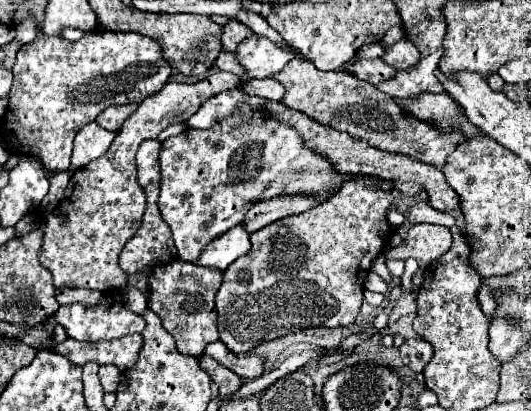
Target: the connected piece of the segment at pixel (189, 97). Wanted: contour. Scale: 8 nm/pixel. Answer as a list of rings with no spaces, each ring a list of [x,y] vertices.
[[[216,71],[210,77],[186,85],[170,81],[154,97],[146,97],[138,111],[130,115],[122,129],[116,133],[110,149],[104,157],[74,171],[60,213],[46,213],[42,219],[42,249],[40,263],[52,273],[58,289],[98,289],[108,291],[110,287],[124,287],[126,277],[120,273],[118,255],[124,243],[138,231],[146,195],[136,181],[136,151],[144,139],[156,139],[160,131],[178,121],[188,121],[196,109],[216,93],[236,89],[244,77]]]

